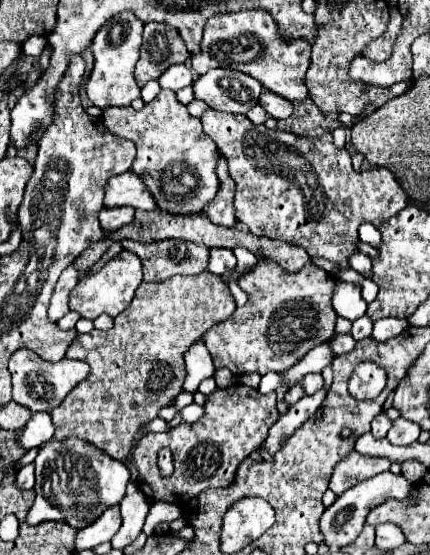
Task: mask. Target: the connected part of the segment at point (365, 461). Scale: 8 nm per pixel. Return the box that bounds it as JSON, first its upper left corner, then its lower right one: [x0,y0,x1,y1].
[330,450,390,496]

